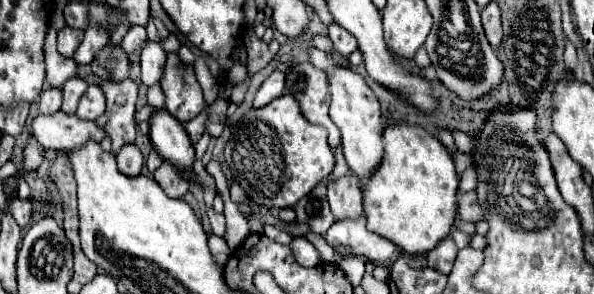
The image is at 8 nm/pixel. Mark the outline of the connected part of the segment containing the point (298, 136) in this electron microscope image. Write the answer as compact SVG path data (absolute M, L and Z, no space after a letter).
M283 94L263 108L249 110L231 128L225 160L243 192L253 202L269 208L293 208L331 174L335 164L327 144L327 130L307 122L291 94Z

